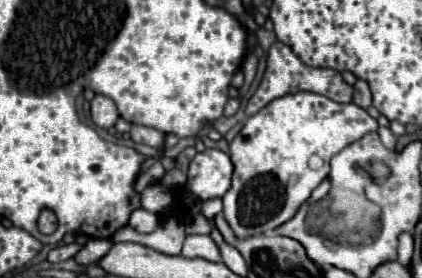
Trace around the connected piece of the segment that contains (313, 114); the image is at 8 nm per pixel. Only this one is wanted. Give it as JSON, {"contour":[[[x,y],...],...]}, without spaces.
{"contour":[[[300,91],[294,95],[284,95],[270,101],[256,115],[248,117],[242,131],[230,143],[230,155],[234,161],[232,189],[226,191],[224,199],[224,219],[232,227],[238,239],[252,235],[268,235],[286,221],[290,221],[300,205],[310,197],[310,193],[322,183],[330,173],[330,159],[346,145],[362,139],[366,133],[378,129],[376,119],[372,119],[362,107],[354,103],[336,103],[324,95]]]}

